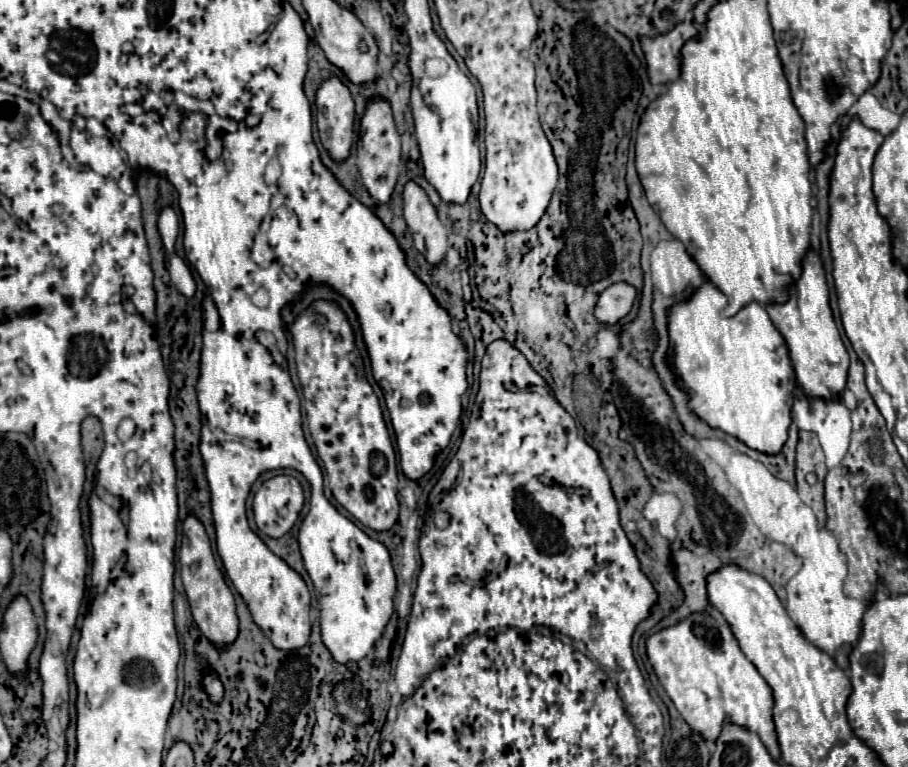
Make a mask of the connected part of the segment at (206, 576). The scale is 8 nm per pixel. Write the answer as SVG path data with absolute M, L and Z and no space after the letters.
M187 515L187 519L183 521L179 563L181 563L181 579L183 579L183 587L185 587L189 605L191 605L191 613L193 613L193 619L199 625L201 633L205 637L211 637L211 641L215 641L215 645L223 645L223 641L231 641L231 637L235 637L235 633L239 631L235 599L225 583L223 573L219 571L219 567L215 563L205 527L195 515Z

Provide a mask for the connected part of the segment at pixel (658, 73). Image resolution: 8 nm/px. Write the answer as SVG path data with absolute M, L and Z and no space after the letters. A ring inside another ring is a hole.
M679 23L665 35L655 39L641 39L641 47L647 57L649 79L655 87L665 87L681 75L681 47L685 41L697 35L697 29L691 23Z

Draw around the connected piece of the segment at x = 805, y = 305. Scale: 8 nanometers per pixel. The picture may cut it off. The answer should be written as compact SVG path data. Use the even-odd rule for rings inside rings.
M809 251L803 259L801 279L795 281L795 285L789 289L789 301L781 305L767 305L765 309L789 347L789 355L795 367L795 379L805 397L839 399L847 383L849 355L833 321L821 259L813 251Z

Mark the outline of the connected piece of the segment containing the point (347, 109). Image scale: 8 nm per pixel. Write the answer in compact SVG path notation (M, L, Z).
M335 75L325 77L317 89L315 107L317 129L323 147L335 161L343 161L351 149L355 121L353 97L347 85Z

